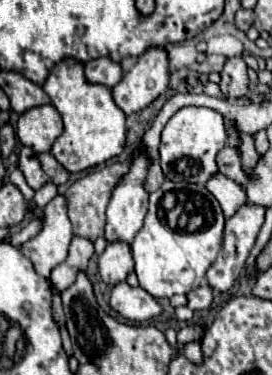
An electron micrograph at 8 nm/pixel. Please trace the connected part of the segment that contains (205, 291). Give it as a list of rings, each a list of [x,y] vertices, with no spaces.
[[[201,284],[199,288],[191,290],[191,292],[187,294],[187,298],[189,298],[189,304],[187,304],[187,306],[189,306],[191,310],[205,310],[205,308],[211,306],[211,300],[213,300],[211,286],[209,286],[209,284]]]

